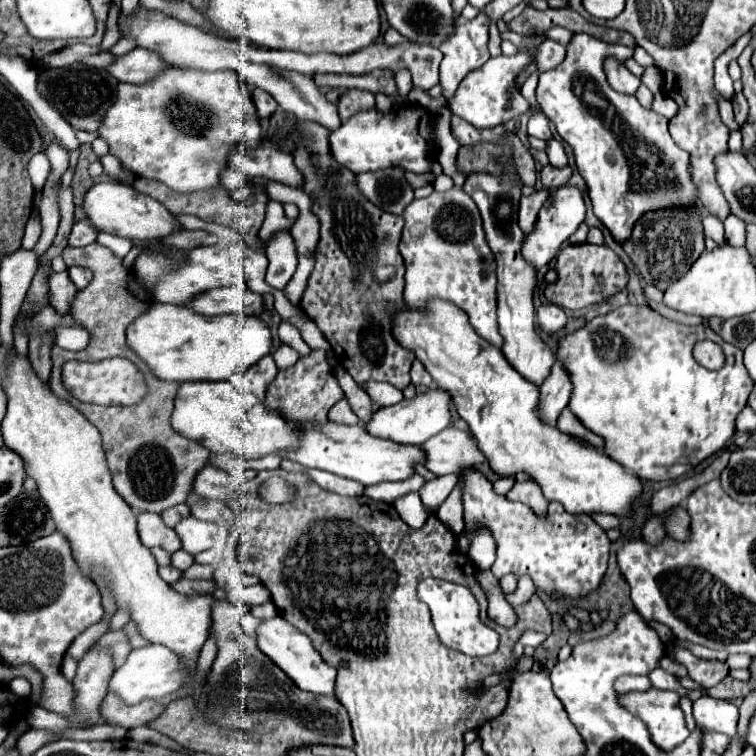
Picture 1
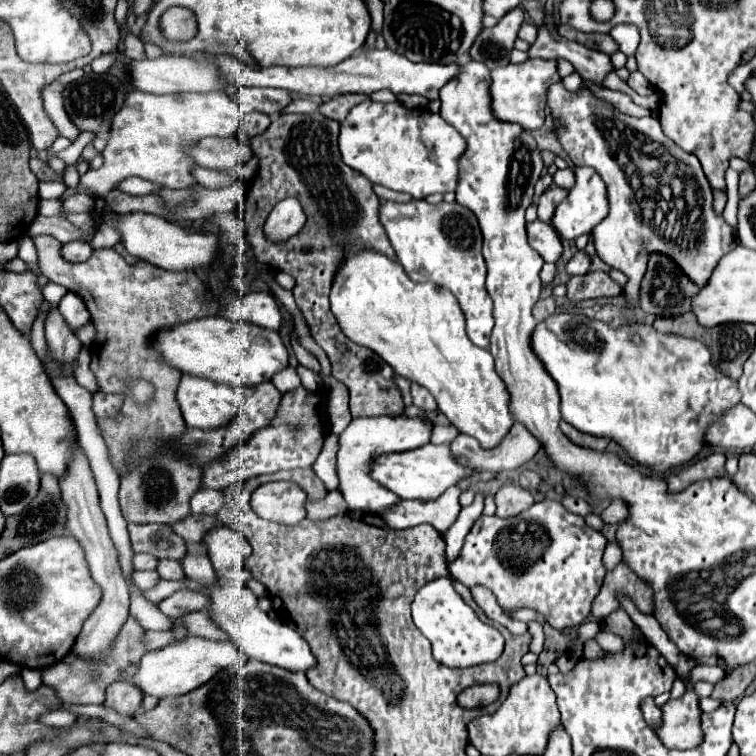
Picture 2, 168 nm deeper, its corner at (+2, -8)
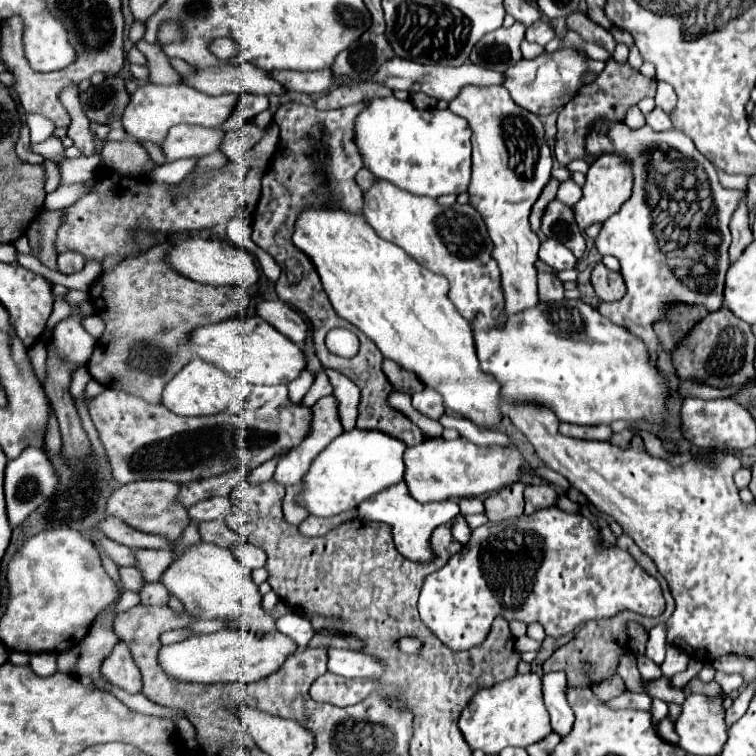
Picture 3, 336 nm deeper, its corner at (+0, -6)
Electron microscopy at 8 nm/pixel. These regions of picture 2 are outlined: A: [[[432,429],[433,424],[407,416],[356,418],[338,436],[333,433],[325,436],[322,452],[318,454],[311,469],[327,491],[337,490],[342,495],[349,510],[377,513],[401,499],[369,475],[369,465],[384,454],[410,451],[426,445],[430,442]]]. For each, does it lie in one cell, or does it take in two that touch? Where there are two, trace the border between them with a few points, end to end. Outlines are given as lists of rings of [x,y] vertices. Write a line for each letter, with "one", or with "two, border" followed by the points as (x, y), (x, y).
A: two, border (338, 436), (337, 448), (334, 452), (334, 474), (337, 477), (337, 489)

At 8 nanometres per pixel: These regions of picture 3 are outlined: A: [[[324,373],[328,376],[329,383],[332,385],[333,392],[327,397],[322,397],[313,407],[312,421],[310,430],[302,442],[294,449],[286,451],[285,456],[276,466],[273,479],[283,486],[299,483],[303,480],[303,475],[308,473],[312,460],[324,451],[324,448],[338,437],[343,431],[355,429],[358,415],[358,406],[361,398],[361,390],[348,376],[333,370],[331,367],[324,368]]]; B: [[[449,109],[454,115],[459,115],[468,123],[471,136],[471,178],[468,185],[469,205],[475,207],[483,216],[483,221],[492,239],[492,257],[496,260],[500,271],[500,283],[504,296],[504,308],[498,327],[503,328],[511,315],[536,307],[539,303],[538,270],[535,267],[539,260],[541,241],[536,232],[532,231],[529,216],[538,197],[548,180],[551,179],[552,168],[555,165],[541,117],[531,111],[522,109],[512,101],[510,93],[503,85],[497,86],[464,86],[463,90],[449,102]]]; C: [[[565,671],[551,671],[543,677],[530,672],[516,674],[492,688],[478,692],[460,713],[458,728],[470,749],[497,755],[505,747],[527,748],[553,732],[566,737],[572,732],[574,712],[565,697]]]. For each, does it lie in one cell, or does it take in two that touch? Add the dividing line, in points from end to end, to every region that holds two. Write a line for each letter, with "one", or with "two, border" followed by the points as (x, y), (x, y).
A: two, border (331, 395), (337, 400), (337, 417), (344, 430)
B: one
C: two, border (541, 677), (543, 703), (548, 713), (552, 731)

